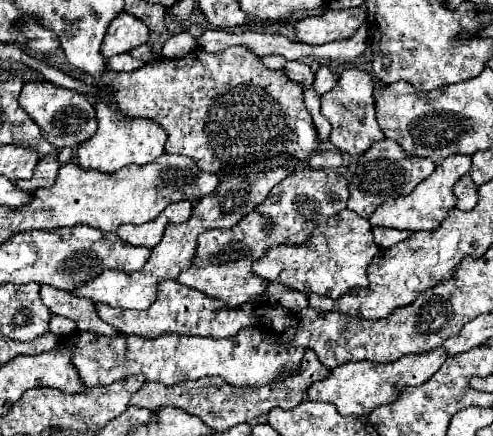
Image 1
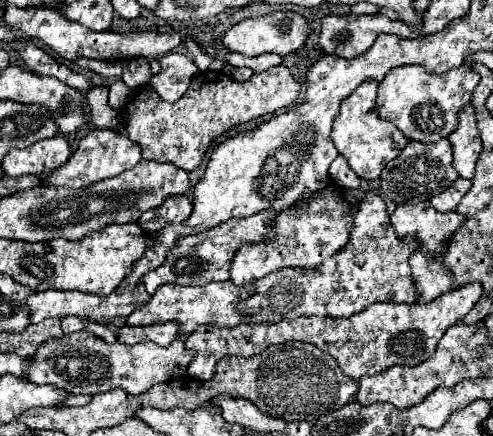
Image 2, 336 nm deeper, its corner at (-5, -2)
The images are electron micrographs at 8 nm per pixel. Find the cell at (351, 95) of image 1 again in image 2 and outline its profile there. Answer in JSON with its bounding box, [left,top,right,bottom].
[332,80,408,180]

